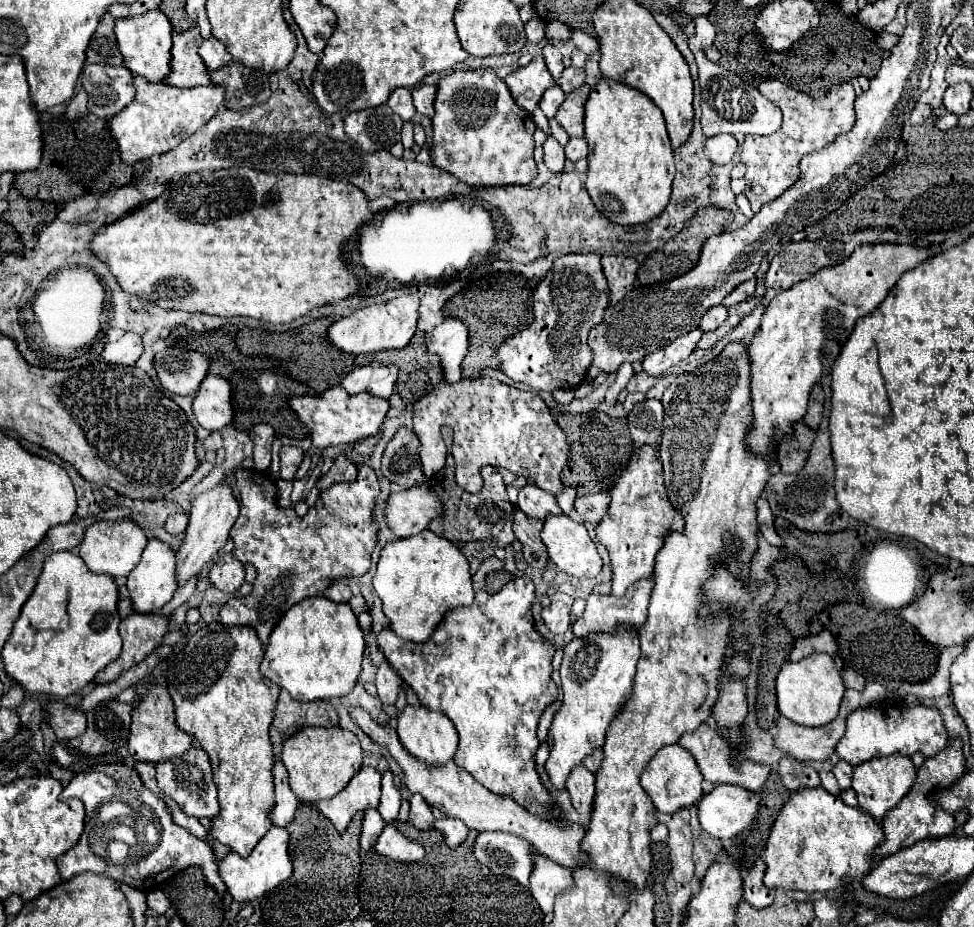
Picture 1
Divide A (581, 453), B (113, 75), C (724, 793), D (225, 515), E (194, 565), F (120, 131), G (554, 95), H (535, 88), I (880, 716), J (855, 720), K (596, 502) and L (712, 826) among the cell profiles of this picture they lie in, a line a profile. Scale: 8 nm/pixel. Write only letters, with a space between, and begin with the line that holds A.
A
B
C L
D E
F
G
H
I J
K

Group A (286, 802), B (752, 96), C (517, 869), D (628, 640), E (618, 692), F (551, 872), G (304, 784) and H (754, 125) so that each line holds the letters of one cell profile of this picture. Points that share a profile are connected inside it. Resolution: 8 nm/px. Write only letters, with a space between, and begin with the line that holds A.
A
B H
C
D E
F
G

